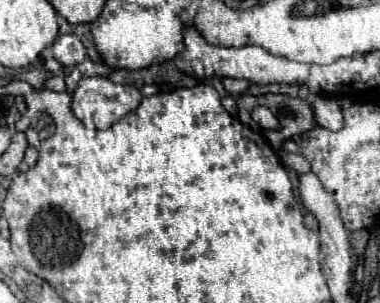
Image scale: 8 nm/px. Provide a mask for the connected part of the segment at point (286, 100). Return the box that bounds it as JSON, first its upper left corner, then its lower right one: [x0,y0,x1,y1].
[240,94,316,138]

